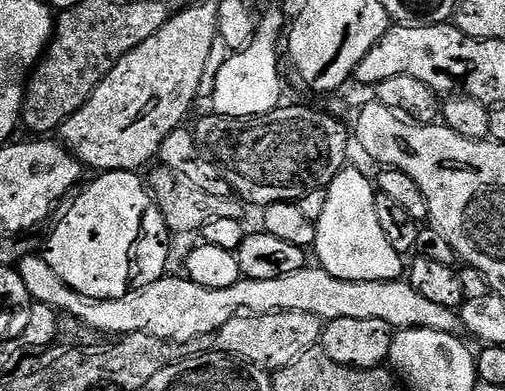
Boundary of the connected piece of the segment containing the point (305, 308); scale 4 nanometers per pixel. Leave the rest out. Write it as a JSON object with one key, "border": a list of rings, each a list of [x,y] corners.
{"border":[[[46,257],[23,258],[17,262],[17,269],[35,302],[51,306],[57,312],[77,316],[105,336],[152,334],[162,338],[164,342],[182,344],[218,335],[219,329],[234,318],[277,312],[309,312],[324,320],[385,320],[385,324],[399,330],[432,330],[454,335],[463,330],[463,321],[456,311],[431,303],[405,280],[350,282],[338,279],[322,268],[304,268],[289,272],[289,276],[277,276],[277,280],[243,278],[233,284],[233,288],[201,288],[201,284],[186,276],[164,276],[153,284],[142,286],[139,290],[130,290],[125,296],[109,300],[86,298],[69,288],[61,280],[61,276],[57,276],[57,272],[49,268]]]}

